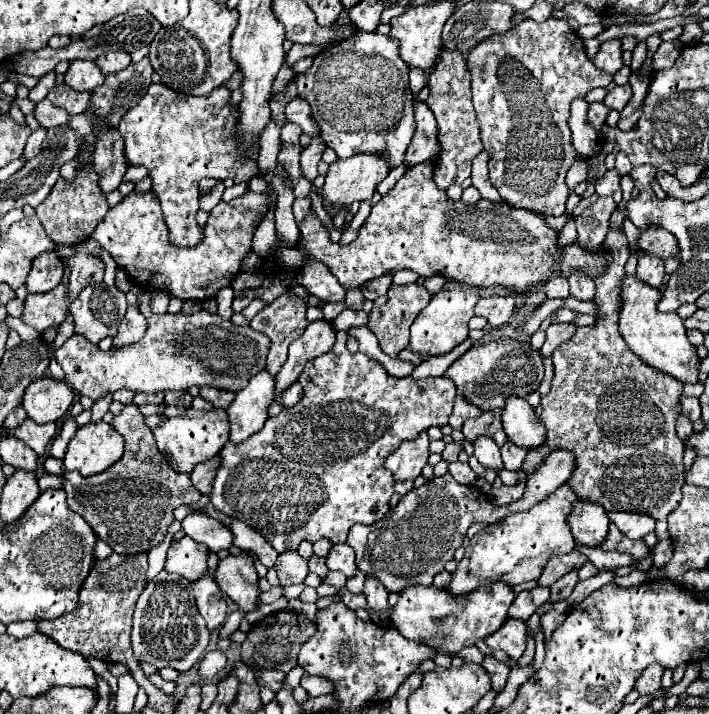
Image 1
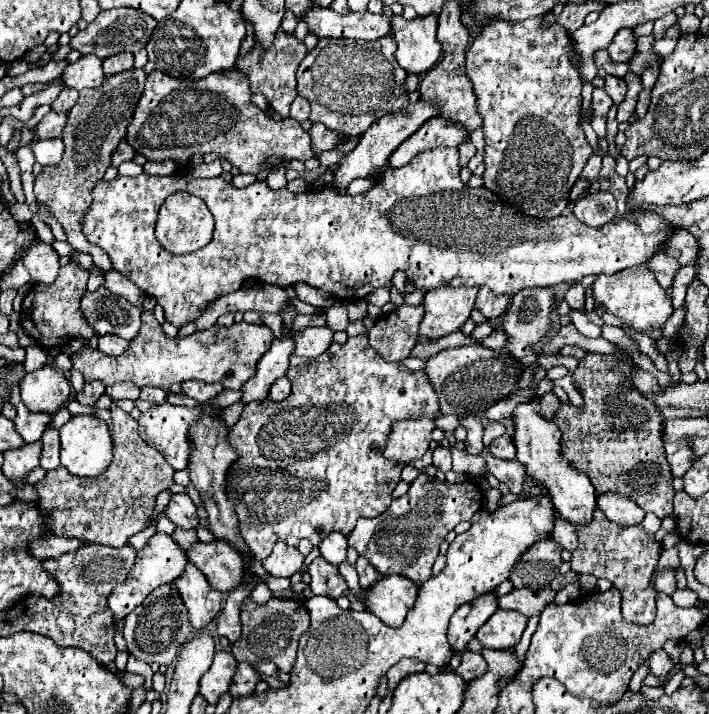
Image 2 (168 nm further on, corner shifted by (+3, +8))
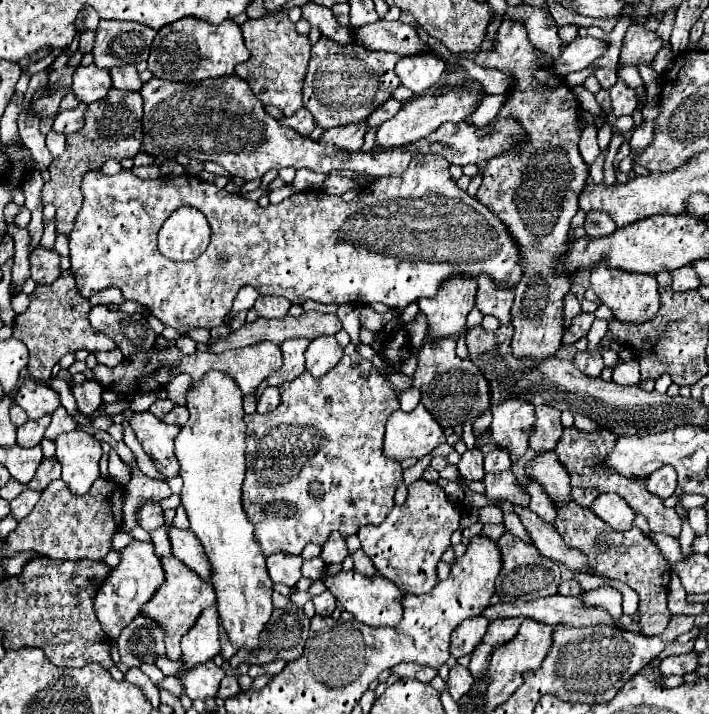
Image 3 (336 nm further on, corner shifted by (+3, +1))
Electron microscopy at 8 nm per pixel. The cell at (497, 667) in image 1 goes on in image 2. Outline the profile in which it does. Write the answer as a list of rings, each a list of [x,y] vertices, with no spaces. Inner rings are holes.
[[[463,652],[459,668],[455,668],[455,672],[459,676],[463,676],[463,680],[467,680],[467,682],[483,676],[485,670],[487,670],[487,662],[483,660],[481,654],[475,654],[475,652]]]

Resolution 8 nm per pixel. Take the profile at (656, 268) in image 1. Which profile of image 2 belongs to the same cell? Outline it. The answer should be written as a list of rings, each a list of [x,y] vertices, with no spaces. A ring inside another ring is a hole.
[[[665,252],[655,254],[655,256],[647,262],[647,266],[649,266],[651,272],[657,276],[657,280],[659,280],[659,284],[661,284],[663,288],[671,288],[671,286],[673,286],[673,278],[675,278],[677,270],[681,268],[681,264],[679,264],[673,256],[669,256],[669,254],[665,254]]]

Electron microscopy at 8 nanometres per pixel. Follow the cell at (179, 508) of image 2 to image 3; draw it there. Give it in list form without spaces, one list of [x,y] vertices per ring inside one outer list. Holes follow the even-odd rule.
[[[145,503],[139,511],[139,525],[143,525],[143,529],[147,531],[155,531],[159,527],[163,527],[165,523],[165,515],[163,515],[163,509],[159,505],[151,505],[151,503]]]

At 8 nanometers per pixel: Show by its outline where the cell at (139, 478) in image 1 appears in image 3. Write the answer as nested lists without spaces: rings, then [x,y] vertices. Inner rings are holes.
[[[99,477],[93,487],[85,493],[85,495],[73,495],[67,487],[67,483],[63,483],[61,479],[51,481],[43,491],[41,491],[41,499],[37,501],[35,509],[19,521],[17,529],[11,531],[5,539],[7,547],[3,547],[3,557],[11,557],[17,551],[37,551],[45,557],[51,559],[93,559],[93,561],[101,561],[105,559],[105,555],[111,551],[111,539],[117,531],[117,527],[121,525],[121,517],[123,517],[123,497],[125,497],[125,489],[123,485],[119,485],[115,479],[111,477]]]

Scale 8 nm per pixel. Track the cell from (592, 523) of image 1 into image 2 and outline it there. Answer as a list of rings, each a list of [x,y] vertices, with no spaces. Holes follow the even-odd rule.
[[[519,404],[515,408],[513,420],[515,420],[515,428],[517,428],[515,430],[517,460],[525,466],[527,476],[531,476],[535,482],[545,486],[555,510],[565,520],[569,520],[571,524],[587,524],[593,518],[593,510],[597,508],[595,488],[583,472],[579,472],[577,468],[571,468],[571,464],[561,456],[559,428],[553,422],[539,418],[539,414],[533,410],[531,404]]]

